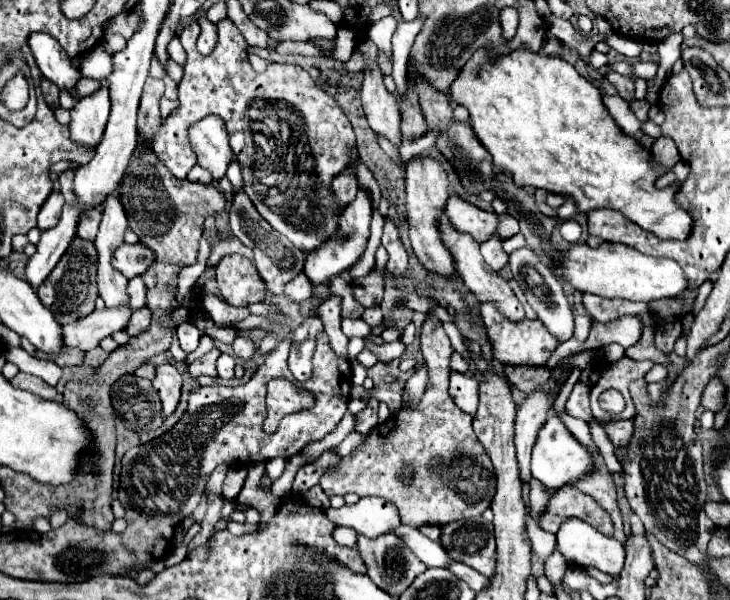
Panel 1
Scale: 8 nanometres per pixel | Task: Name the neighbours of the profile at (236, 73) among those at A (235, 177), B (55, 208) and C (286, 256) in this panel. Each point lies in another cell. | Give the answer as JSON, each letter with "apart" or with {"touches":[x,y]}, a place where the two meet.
{"A":{"touches":[240,171]},"B":"apart","C":{"touches":[271,226]}}

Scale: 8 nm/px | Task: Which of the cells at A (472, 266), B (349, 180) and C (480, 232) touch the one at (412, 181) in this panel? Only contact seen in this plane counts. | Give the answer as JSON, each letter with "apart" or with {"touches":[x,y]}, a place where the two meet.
{"A":{"touches":[447,246]},"B":"apart","C":{"touches":[446,204]}}

